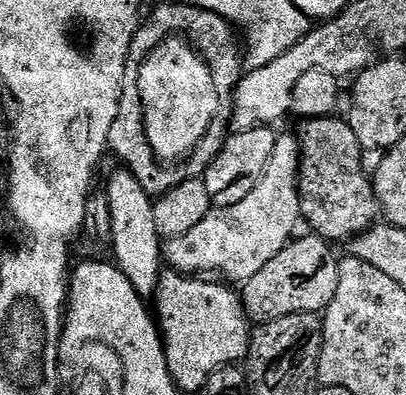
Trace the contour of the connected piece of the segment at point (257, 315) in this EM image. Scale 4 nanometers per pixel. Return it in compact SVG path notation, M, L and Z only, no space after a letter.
M306 233L303 239L298 237L287 243L285 249L276 253L276 257L272 257L272 261L268 261L268 265L264 265L264 269L260 269L260 273L256 273L256 277L252 277L246 283L241 284L240 298L246 312L246 318L261 325L276 321L280 317L288 317L292 313L313 315L325 312L326 307L336 297L340 262L339 256L334 256L334 251L330 247L333 246L321 235L313 233Z

